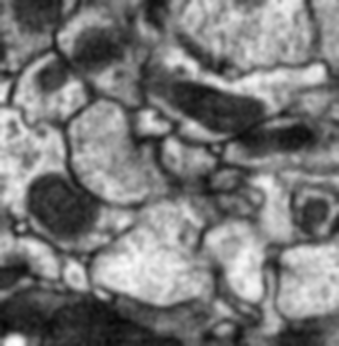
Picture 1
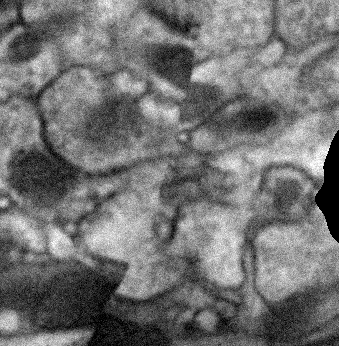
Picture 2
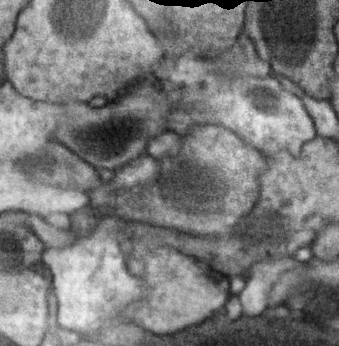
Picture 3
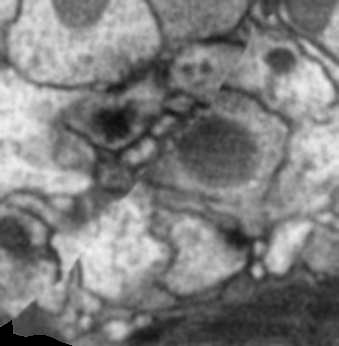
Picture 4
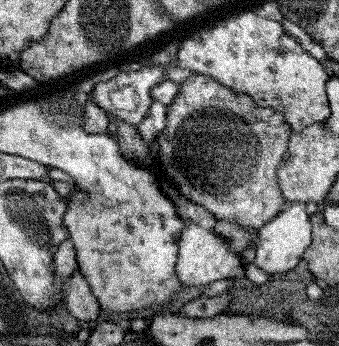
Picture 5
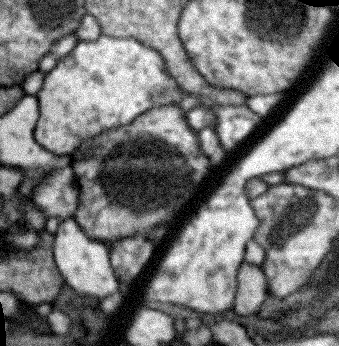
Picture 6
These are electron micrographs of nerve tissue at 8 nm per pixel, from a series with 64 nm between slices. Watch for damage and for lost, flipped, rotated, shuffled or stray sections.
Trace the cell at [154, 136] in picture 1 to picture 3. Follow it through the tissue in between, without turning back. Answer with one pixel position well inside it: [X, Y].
[168, 144]

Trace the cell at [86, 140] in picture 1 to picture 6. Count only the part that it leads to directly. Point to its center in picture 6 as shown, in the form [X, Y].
[129, 175]

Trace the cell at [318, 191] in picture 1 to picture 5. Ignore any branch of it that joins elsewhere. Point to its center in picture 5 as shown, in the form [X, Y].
[23, 218]

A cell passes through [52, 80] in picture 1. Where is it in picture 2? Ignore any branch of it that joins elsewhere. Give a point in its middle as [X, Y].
[24, 60]

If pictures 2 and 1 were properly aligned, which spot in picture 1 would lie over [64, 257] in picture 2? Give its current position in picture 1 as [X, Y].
[76, 287]

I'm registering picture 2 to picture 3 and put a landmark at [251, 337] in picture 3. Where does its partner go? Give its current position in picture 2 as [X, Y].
[62, 281]

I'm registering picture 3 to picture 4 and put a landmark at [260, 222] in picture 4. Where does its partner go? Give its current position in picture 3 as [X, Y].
[237, 258]

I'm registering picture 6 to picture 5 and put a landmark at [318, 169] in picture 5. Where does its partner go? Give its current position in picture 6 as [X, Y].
[45, 195]

